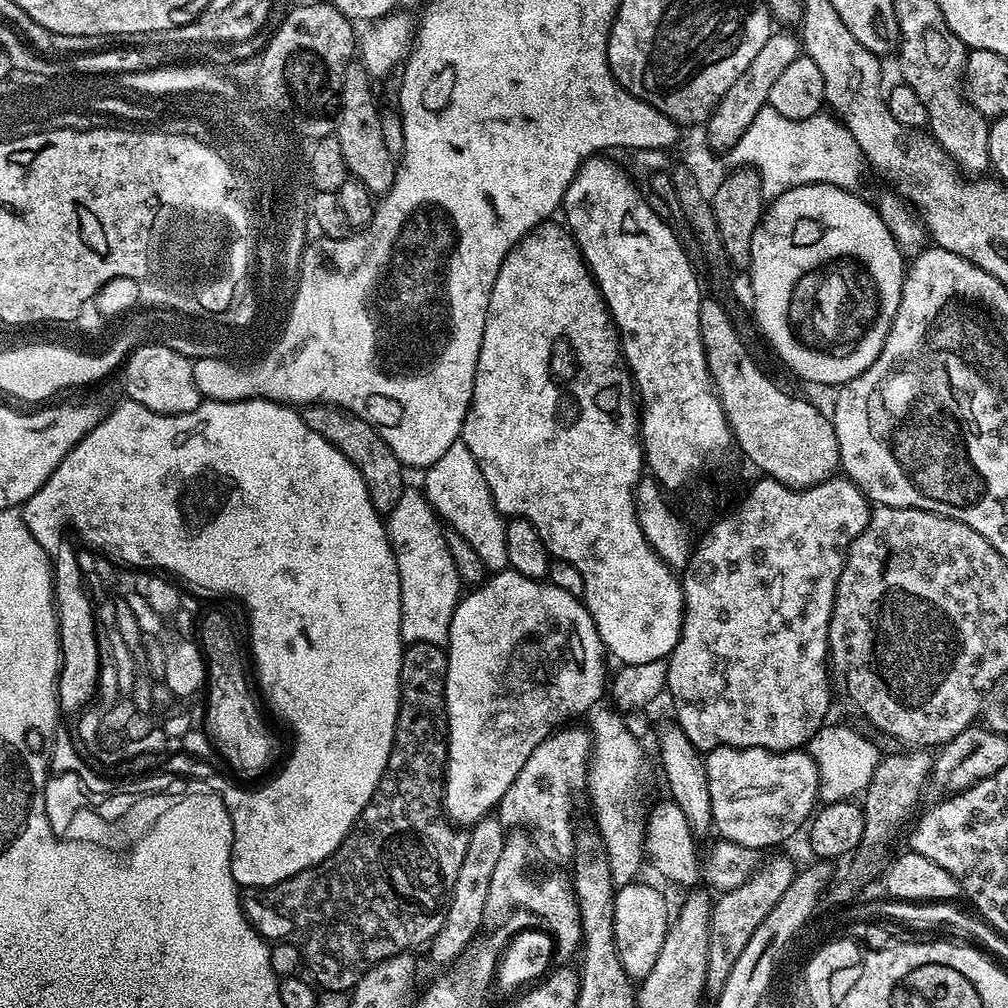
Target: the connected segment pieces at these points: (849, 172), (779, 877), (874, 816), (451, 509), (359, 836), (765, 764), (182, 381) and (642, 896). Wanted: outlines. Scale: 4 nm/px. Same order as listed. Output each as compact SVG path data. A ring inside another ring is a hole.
M765 106L754 122L730 149L730 156L741 165L753 166L760 173L765 197L775 198L803 184L833 184L847 192L859 193L864 184L866 161L850 130L835 115L817 114L801 120L788 118Z
M780 856L760 866L752 877L737 889L720 892L712 906L710 922L710 946L706 954L706 982L704 994L709 1001L715 1002L722 994L722 986L726 986L726 978L730 978L730 970L734 970L734 962L738 962L742 950L746 950L746 942L750 942L750 934L762 926L762 918L774 910L778 898L786 894L790 882L796 877L797 865L792 865L786 857Z
M924 750L900 751L904 752L893 751L888 754L893 756L885 755L881 759L878 770L874 770L874 778L870 778L867 788L862 793L864 829L860 844L850 856L852 865L848 868L848 880L852 884L872 884L875 880L877 883L878 877L886 867L886 861L889 859L888 851L891 850L900 827L908 819L909 821L913 819L917 811L916 803L924 792L924 783L926 785L929 783L933 757L931 755L928 757L924 753L927 751Z
M464 442L452 443L450 449L425 471L424 476L424 493L437 515L478 551L478 558L489 573L505 571L509 560L506 553L506 520L497 510L485 475Z
M410 644L404 649L402 666L400 667L400 712L396 715L396 733L392 739L392 749L384 767L382 778L370 798L370 802L362 810L348 837L338 845L320 864L310 866L280 884L271 888L246 888L242 892L242 907L245 916L265 937L287 938L300 948L302 964L312 971L311 979L324 992L343 992L355 988L361 976L364 976L375 966L392 956L398 956L410 950L414 944L427 945L433 936L438 934L442 922L448 913L450 898L454 890L454 878L458 878L458 866L462 866L464 851L468 845L467 835L454 827L453 821L446 815L444 808L444 778L448 767L448 717L444 710L444 683L446 682L446 666L448 657L445 649L438 644Z
M725 748L711 749L704 761L710 782L712 799L712 819L715 831L730 843L765 850L788 840L796 831L809 823L818 804L820 777L816 764L807 751L771 752L765 748Z
M139 347L127 357L123 372L127 399L134 400L156 413L190 413L203 403L204 398L194 382L193 361L169 347Z
M635 880L617 889L614 912L616 948L623 968L634 980L643 979L654 966L672 920L661 892L650 884L640 883Z

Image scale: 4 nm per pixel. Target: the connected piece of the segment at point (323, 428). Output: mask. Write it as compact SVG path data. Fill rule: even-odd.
M309 404L302 412L306 426L322 438L329 440L341 454L362 474L362 482L368 491L370 502L376 507L377 512L387 514L398 506L398 498L402 498L406 481L404 481L405 465L400 463L399 458L386 446L384 439L362 418L358 418L353 412L347 411L334 404Z

